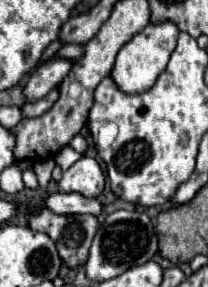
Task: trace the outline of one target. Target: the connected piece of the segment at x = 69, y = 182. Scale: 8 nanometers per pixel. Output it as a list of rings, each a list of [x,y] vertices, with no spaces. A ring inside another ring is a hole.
[[[82,156],[76,164],[64,170],[62,180],[58,182],[58,190],[96,198],[104,190],[104,174],[100,164],[90,156]]]

